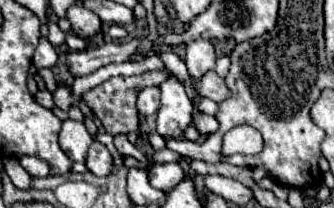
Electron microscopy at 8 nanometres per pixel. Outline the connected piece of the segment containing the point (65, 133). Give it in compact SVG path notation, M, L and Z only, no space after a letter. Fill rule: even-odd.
M65 120L59 132L59 146L73 162L85 162L85 154L89 144L93 142L83 122Z

